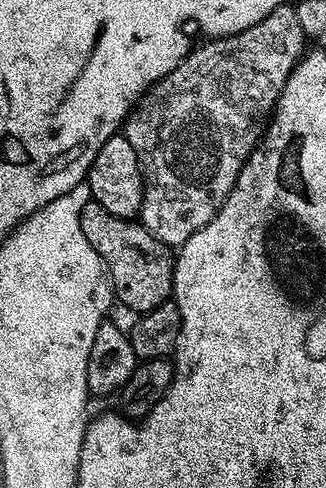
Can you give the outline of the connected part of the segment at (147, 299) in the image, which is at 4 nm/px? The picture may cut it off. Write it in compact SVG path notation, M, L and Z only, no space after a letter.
M90 200L86 207L82 207L80 222L82 235L90 239L90 247L98 251L104 266L108 268L112 291L119 304L121 301L126 308L133 309L133 314L139 315L173 296L172 280L176 270L173 250L150 235L150 231L139 220L110 215L106 207Z

